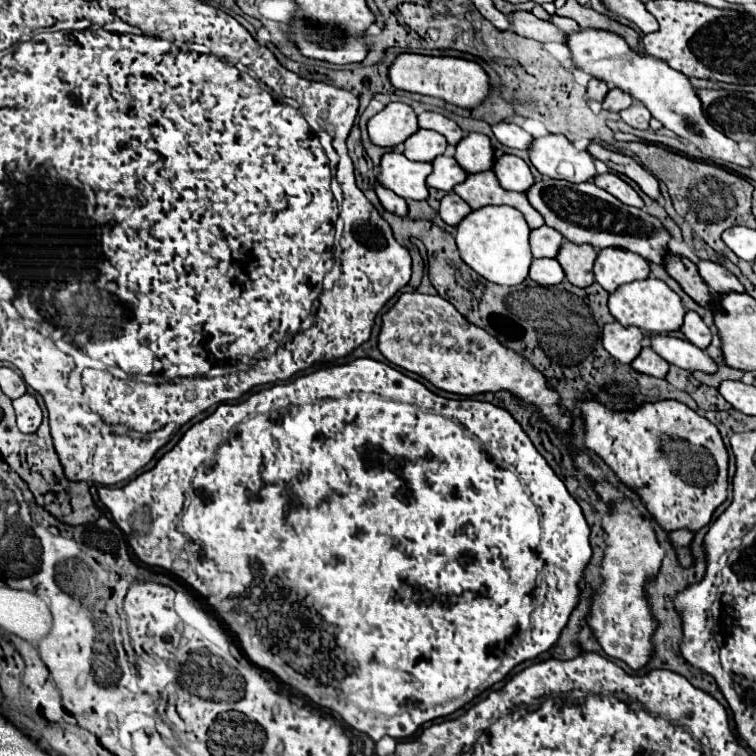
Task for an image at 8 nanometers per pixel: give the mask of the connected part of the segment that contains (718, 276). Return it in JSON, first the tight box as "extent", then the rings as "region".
{"extent":[697,260,745,294],"region":[[[701,260],[697,264],[701,278],[707,282],[707,286],[711,288],[711,292],[715,294],[729,294],[729,292],[745,292],[743,284],[737,280],[737,276],[733,276],[725,266],[709,262],[709,260]]]}

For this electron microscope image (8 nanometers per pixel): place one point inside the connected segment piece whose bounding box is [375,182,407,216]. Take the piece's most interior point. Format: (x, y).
(396, 204)

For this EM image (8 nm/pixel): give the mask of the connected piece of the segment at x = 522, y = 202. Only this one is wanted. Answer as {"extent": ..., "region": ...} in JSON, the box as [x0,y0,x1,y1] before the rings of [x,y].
{"extent":[455,172,545,228],"region":[[[479,172],[479,176],[467,176],[467,180],[463,184],[455,186],[455,192],[473,210],[479,210],[489,204],[495,204],[495,206],[505,204],[505,206],[517,208],[525,216],[529,228],[541,228],[545,224],[543,216],[529,204],[527,196],[519,194],[519,192],[503,190],[493,172]]]}

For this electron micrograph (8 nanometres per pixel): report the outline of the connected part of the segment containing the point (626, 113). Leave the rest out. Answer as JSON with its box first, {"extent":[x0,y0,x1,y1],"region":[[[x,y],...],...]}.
{"extent":[619,104,651,130],"region":[[[631,104],[629,108],[621,110],[619,116],[623,118],[623,122],[627,122],[629,126],[633,126],[637,130],[647,130],[649,128],[651,112],[643,104]]]}

